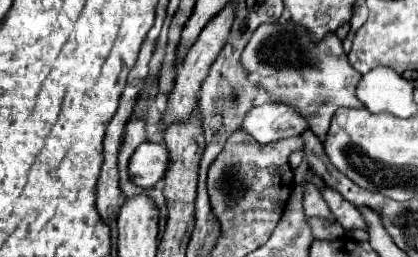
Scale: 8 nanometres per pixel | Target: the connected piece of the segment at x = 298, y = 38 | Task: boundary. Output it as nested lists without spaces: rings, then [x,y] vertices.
[[[267,21],[255,29],[239,63],[243,63],[243,69],[249,75],[259,73],[259,87],[301,113],[307,119],[309,129],[321,141],[325,140],[325,129],[329,129],[335,109],[363,107],[363,103],[355,97],[355,87],[361,75],[349,65],[343,43],[335,33],[325,35],[319,43],[315,43],[315,39],[307,39],[307,35],[303,35],[303,31],[299,31],[299,27],[291,21],[285,25],[279,21]]]

